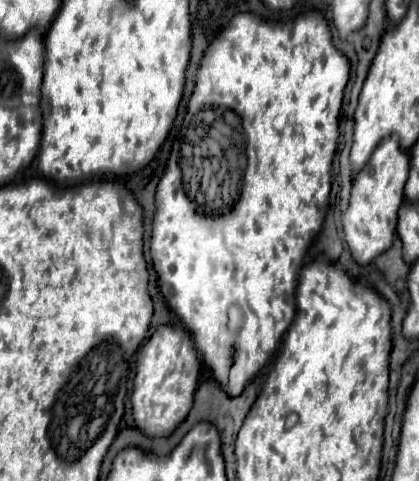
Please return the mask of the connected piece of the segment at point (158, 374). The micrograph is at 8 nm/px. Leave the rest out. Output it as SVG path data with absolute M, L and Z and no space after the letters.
M160 326L136 352L136 376L130 396L136 428L154 438L170 436L188 416L198 384L198 352L182 326Z

